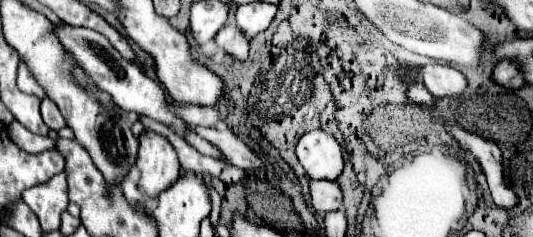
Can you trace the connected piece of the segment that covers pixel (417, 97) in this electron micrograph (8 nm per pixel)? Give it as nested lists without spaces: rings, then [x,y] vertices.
[[[414,77],[412,81],[414,81],[414,83],[408,83],[408,81],[406,81],[406,85],[408,85],[408,99],[410,99],[412,103],[418,103],[418,105],[432,105],[434,101],[432,101],[430,93],[424,89],[422,81],[420,81],[418,77]]]

